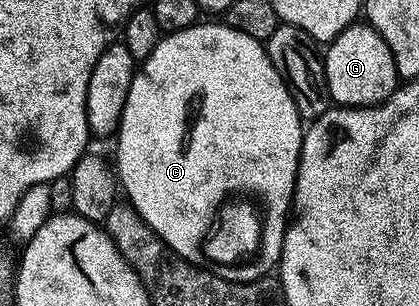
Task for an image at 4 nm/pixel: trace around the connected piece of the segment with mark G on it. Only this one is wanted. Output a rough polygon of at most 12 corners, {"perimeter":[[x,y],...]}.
{"perimeter":[[367,22],[322,59],[333,105],[371,108],[398,87],[394,54]]}

